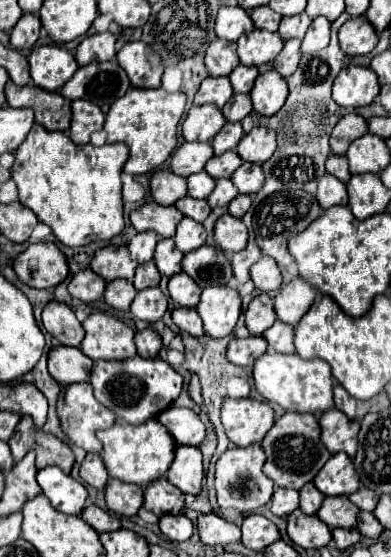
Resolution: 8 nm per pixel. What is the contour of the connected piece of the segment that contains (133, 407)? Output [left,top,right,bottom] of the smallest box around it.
[89,358,183,424]

